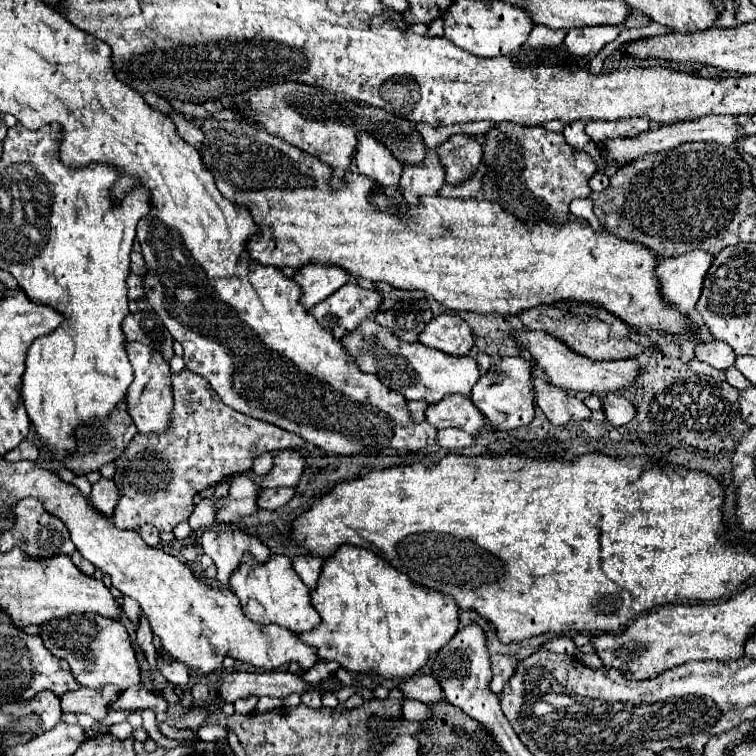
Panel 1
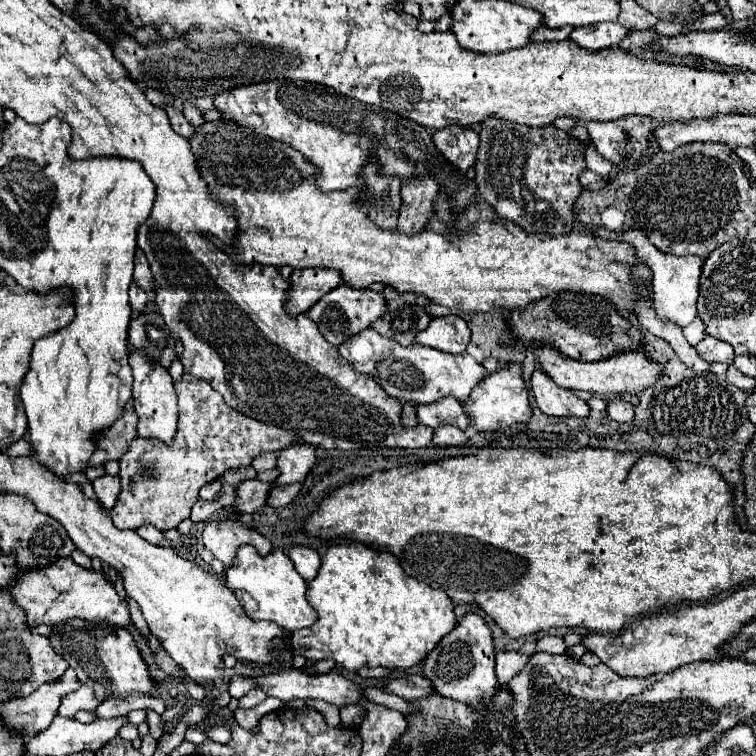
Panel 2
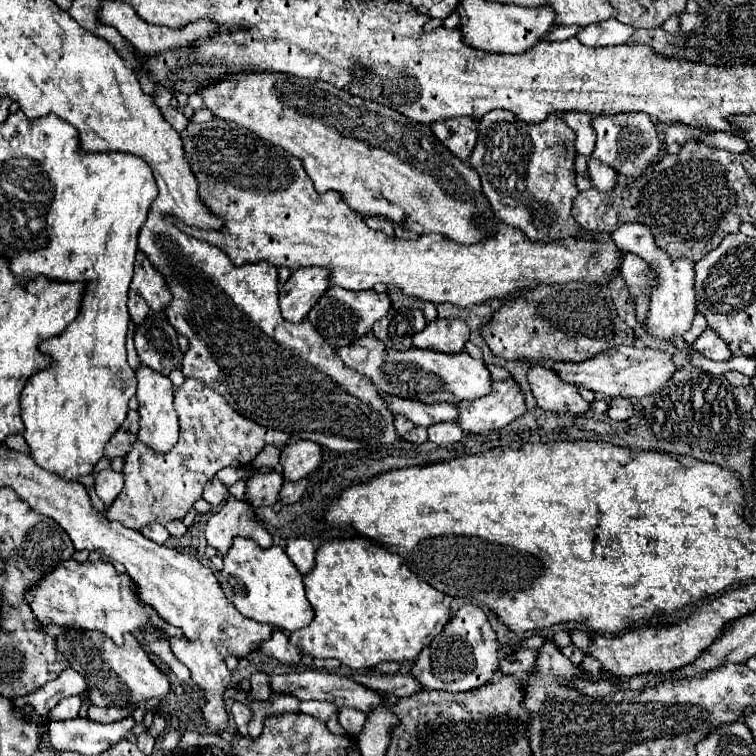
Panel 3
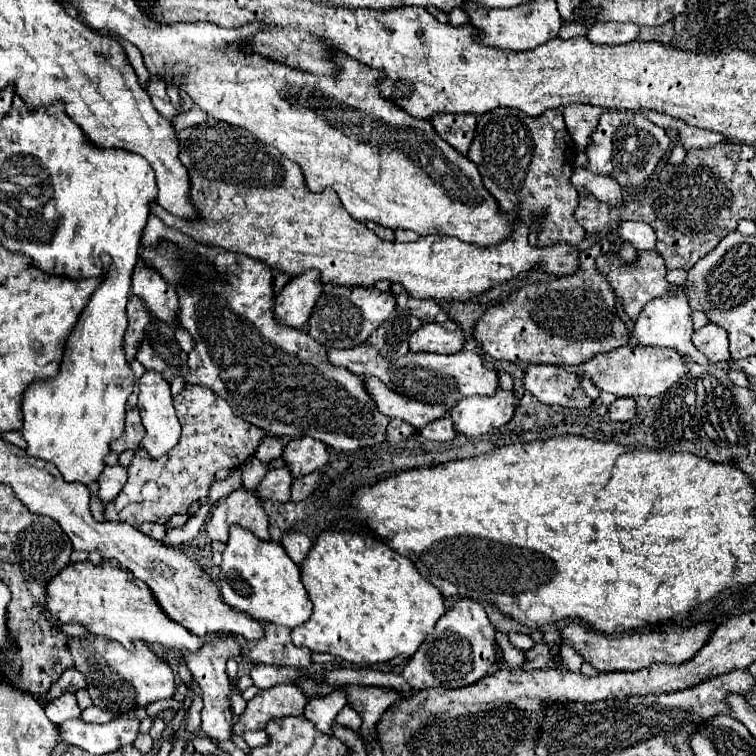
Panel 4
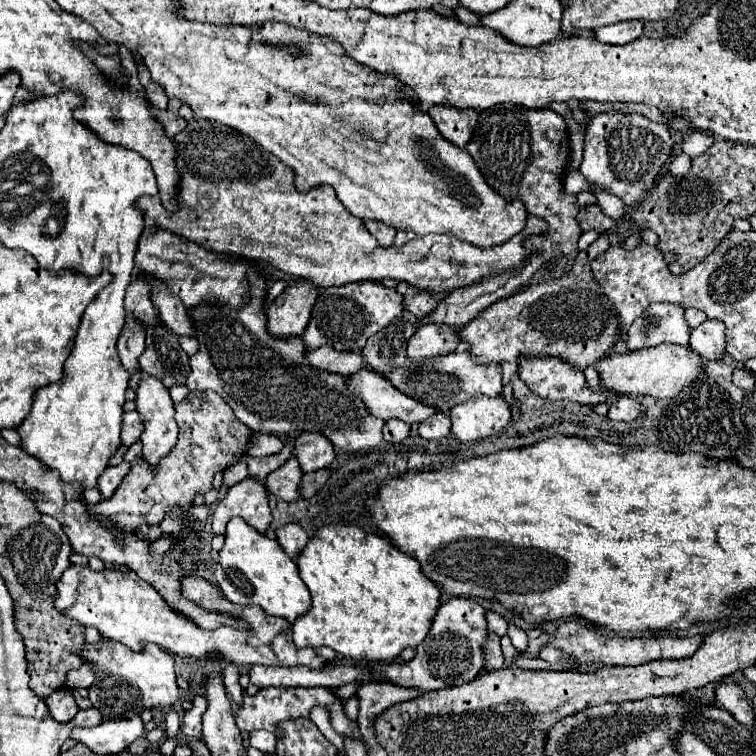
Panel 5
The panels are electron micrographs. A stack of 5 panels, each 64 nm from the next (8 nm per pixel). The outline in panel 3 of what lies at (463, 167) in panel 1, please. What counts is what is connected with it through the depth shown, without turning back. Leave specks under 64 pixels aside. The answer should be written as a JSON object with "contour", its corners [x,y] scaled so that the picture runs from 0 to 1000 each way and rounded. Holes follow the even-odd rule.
{"contour":[[[587,159],[582,164],[574,164],[571,175],[603,209],[619,214],[632,180],[630,164],[624,164],[624,159]]]}

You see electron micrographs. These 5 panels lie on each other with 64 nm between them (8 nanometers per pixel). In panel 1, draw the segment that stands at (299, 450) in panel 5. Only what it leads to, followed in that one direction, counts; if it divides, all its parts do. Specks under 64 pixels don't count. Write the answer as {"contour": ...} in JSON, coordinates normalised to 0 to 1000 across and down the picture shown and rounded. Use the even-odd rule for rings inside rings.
{"contour":[[[368,598],[352,630],[333,630],[344,646],[389,646],[402,624],[402,606],[394,598]]]}

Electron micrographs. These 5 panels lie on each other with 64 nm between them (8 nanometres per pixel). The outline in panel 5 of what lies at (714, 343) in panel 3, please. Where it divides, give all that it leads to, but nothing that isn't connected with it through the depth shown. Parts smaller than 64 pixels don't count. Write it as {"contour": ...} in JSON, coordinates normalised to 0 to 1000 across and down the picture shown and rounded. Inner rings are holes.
{"contour":[[[934,423],[915,437],[913,460],[918,466],[926,466],[926,471],[934,476],[955,476],[960,468],[958,437],[960,434],[952,429],[952,423]]]}

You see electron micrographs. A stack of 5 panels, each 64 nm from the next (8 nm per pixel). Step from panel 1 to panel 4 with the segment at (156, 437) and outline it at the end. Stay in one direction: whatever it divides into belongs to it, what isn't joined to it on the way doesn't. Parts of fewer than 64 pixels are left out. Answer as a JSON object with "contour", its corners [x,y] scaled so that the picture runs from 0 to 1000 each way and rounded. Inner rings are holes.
{"contour":[[[246,508],[230,526],[230,540],[241,561],[235,587],[209,608],[198,606],[190,593],[177,601],[169,616],[167,643],[140,667],[140,688],[169,688],[172,696],[183,698],[190,690],[220,693],[230,680],[246,680],[254,664],[275,656],[275,643],[286,622],[323,614],[354,577],[354,571],[312,550],[286,519],[262,508]]]}

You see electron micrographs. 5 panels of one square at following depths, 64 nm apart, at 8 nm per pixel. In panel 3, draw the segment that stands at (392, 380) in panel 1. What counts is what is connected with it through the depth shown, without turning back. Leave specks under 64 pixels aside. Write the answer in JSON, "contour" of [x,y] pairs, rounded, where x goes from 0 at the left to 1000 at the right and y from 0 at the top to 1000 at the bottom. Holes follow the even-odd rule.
{"contour":[[[492,442],[476,444],[476,450],[452,458],[444,463],[458,484],[466,489],[492,500],[492,505],[511,521],[553,529],[553,532],[598,532],[606,534],[611,529],[627,529],[646,521],[648,513],[648,492],[640,476],[627,476],[622,468],[585,468],[574,463],[540,460],[534,466],[513,463],[508,452],[495,447]]]}

